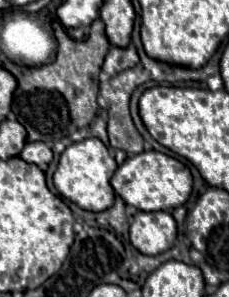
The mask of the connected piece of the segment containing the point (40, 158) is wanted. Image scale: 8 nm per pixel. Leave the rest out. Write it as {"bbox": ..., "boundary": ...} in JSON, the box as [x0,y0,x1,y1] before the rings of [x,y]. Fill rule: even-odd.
{"bbox":[21,142,53,166],"boundary":[[[27,142],[21,152],[21,158],[37,166],[47,166],[53,160],[53,154],[45,142]]]}

